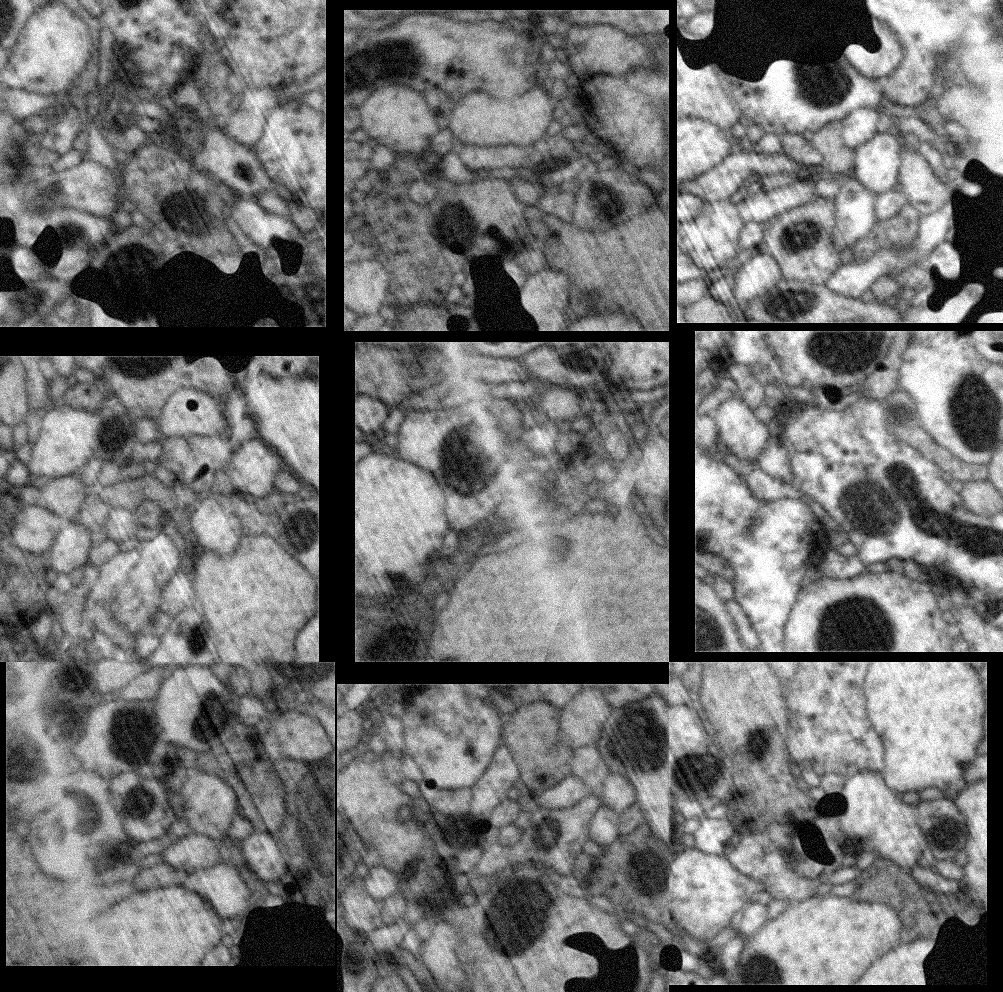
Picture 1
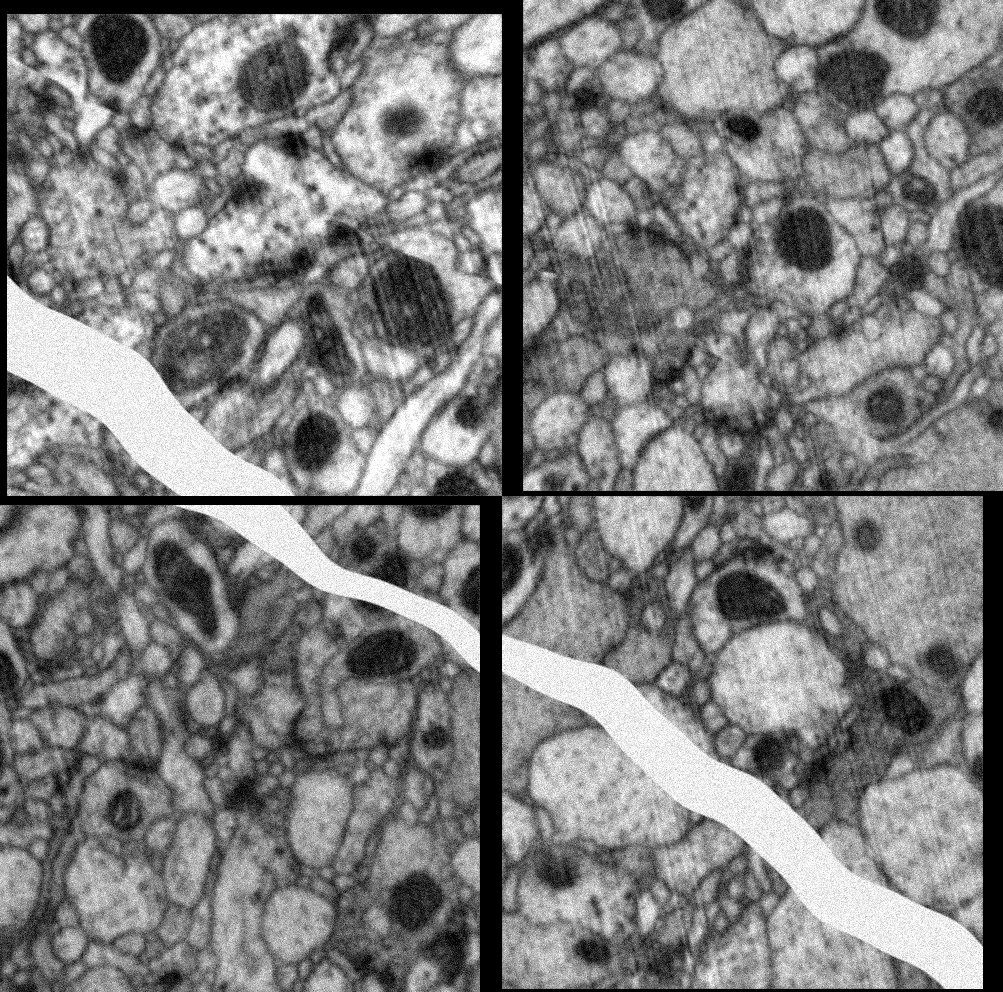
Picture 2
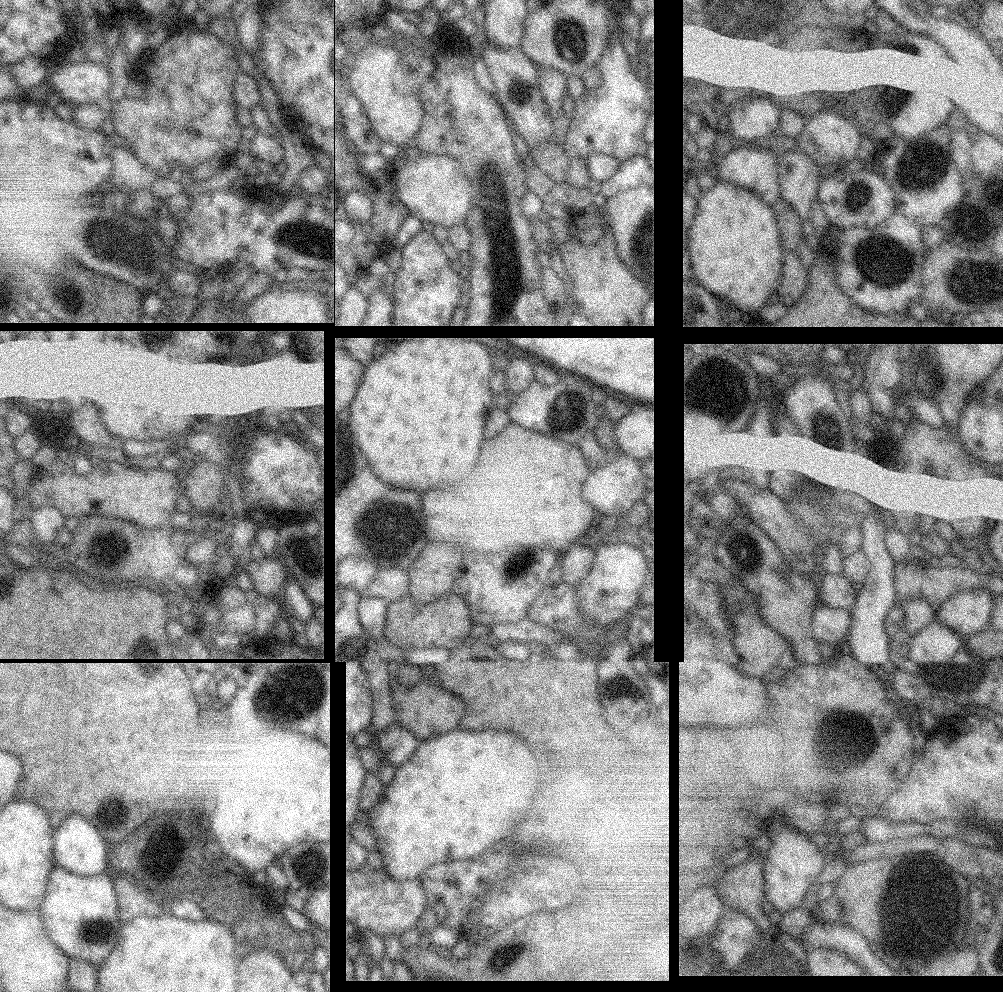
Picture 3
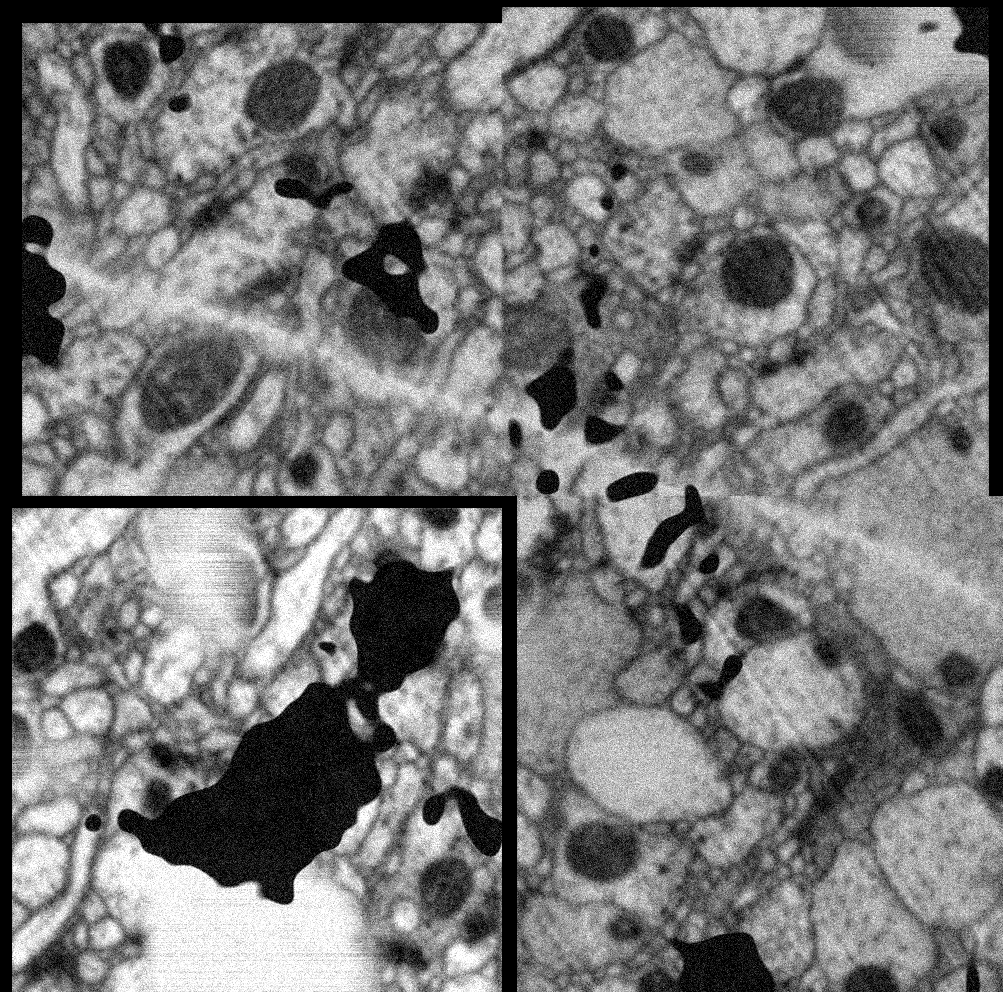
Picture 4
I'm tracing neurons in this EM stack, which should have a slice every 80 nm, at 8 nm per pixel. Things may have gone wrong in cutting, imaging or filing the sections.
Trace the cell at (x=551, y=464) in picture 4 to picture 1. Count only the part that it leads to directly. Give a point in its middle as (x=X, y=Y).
(x=222, y=887)

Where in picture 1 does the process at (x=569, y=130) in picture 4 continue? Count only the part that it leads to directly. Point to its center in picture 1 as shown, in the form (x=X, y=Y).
(x=215, y=524)

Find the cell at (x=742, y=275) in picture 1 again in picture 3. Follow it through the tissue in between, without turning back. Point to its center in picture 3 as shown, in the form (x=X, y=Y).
(x=553, y=83)

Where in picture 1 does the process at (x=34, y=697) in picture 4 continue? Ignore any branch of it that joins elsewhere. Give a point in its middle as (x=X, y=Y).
(x=789, y=85)

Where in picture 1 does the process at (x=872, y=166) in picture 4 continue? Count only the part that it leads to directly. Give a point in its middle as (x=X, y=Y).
(x=570, y=790)

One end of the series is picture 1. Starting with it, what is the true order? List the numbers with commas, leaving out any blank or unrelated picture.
1, 3, 2, 4

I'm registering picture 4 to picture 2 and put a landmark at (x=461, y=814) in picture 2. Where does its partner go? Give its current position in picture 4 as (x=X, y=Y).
(x=497, y=802)

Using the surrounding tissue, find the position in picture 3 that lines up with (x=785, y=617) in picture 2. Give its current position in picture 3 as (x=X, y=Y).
(x=259, y=725)

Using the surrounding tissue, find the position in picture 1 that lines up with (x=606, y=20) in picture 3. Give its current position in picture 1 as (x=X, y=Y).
(x=801, y=191)

